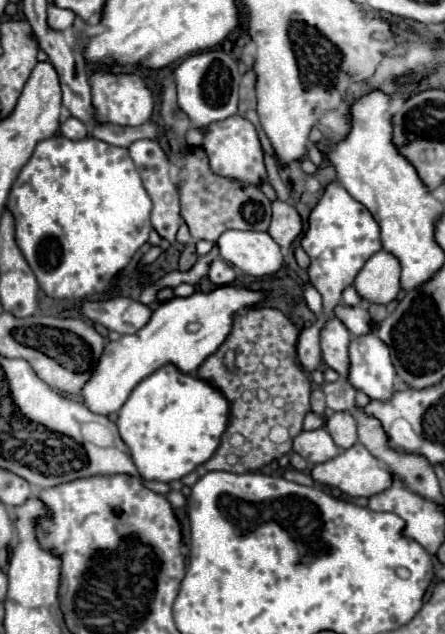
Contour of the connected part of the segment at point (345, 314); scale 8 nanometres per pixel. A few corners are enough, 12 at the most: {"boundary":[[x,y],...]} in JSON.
{"boundary":[[337,305],[335,317],[353,333],[373,329],[365,307]]}

